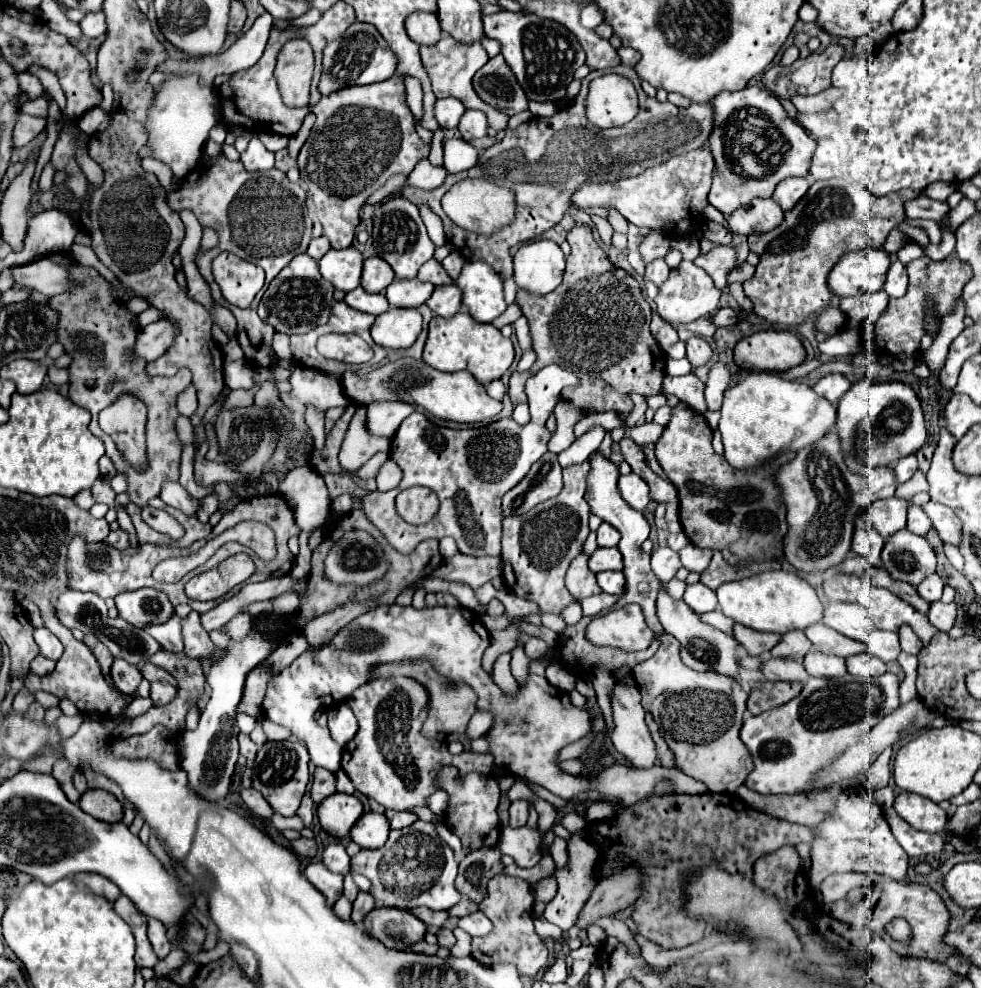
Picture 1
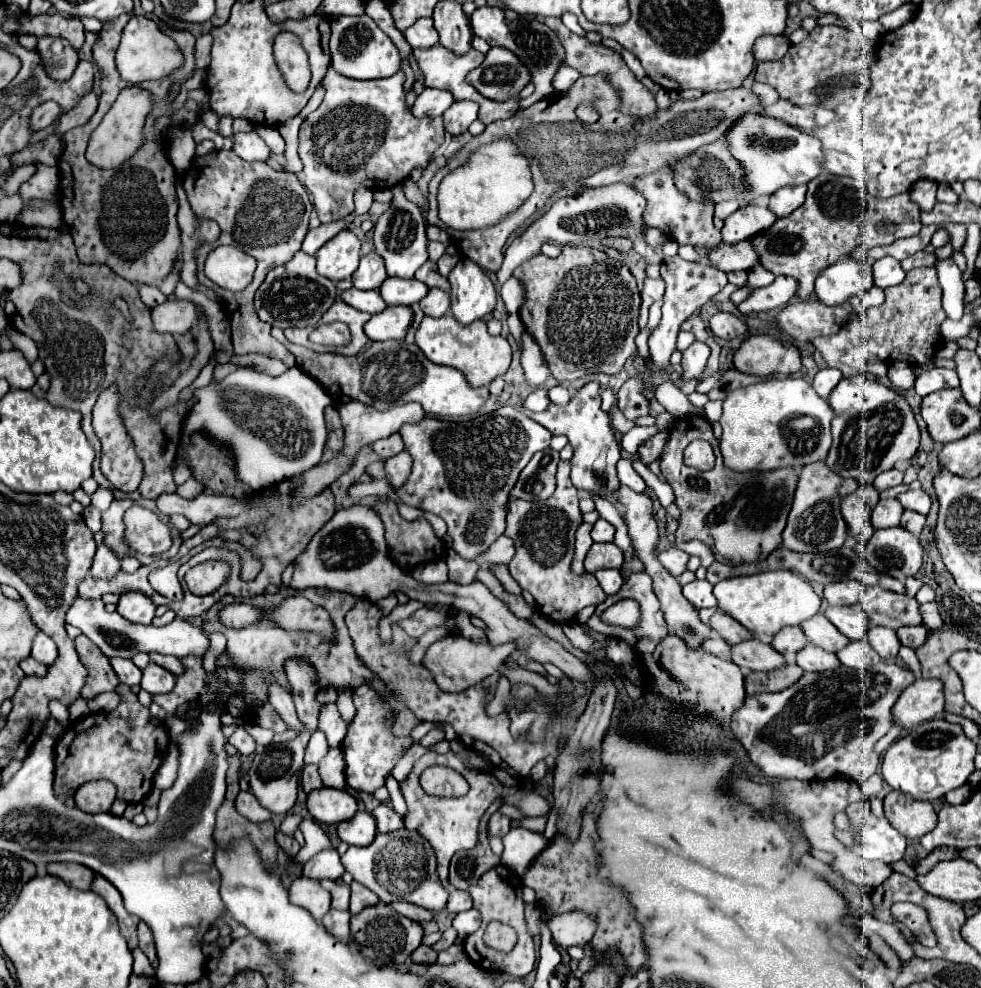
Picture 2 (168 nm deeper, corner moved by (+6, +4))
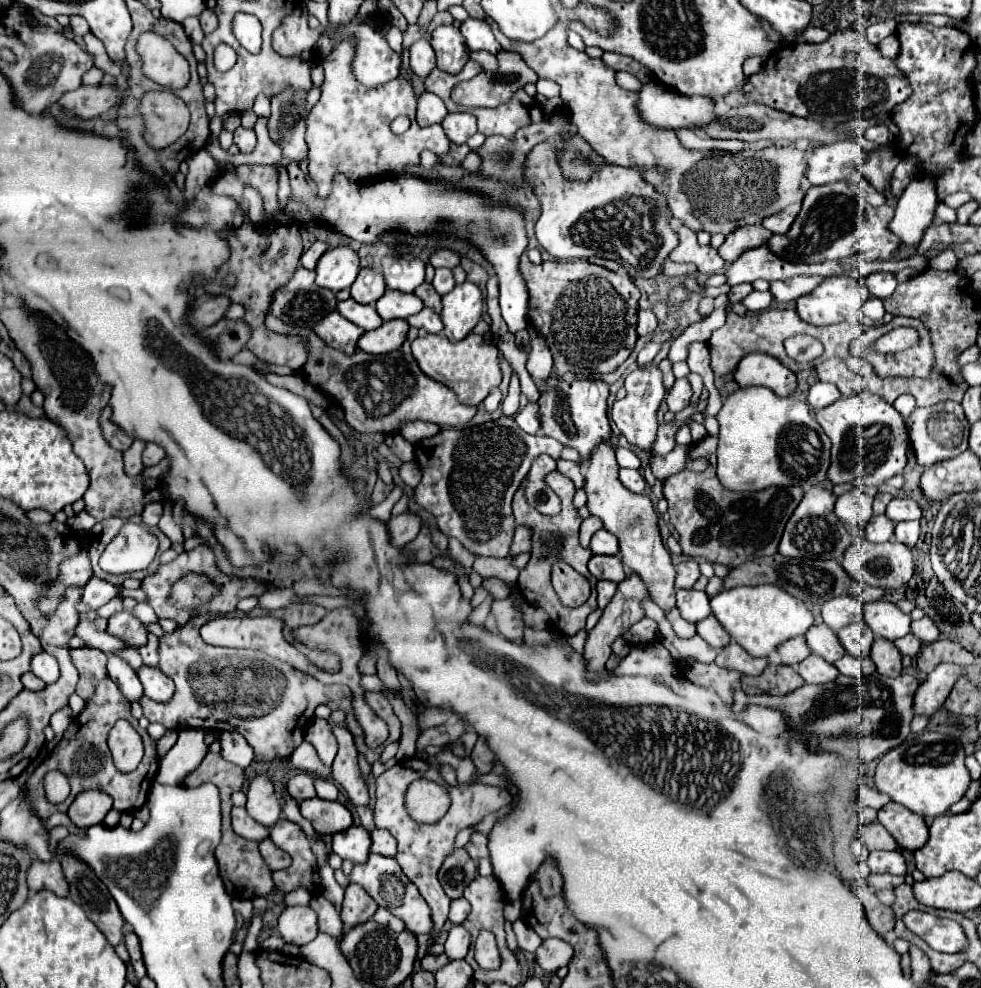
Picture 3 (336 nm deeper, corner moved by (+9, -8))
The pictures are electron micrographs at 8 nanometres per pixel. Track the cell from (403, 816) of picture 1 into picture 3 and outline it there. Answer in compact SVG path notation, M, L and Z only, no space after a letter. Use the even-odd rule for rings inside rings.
M374 829L370 833L372 837L372 853L384 855L384 857L394 857L396 855L396 841L390 833L382 831L382 829Z

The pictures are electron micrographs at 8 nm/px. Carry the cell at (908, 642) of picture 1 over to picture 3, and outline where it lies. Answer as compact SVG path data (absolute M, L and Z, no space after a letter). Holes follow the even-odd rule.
M908 633L906 637L894 641L894 645L898 647L898 651L902 655L910 655L910 657L916 657L920 653L920 649L922 649L922 641L918 637L914 637L912 633Z

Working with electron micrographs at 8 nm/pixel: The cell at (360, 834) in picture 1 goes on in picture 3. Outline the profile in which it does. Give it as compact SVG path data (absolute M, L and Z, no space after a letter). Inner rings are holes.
M352 825L350 829L332 837L332 851L342 859L356 863L366 863L370 853L370 833L364 827Z

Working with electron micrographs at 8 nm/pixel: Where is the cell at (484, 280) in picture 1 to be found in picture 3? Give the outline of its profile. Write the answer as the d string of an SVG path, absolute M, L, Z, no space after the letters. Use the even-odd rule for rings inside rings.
M470 281L456 285L450 293L446 293L442 297L440 317L444 323L442 333L450 341L464 339L482 317L482 293L480 293L480 289Z

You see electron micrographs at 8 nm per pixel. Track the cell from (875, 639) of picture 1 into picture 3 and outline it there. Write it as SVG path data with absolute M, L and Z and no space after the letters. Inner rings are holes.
M876 637L870 659L876 663L876 669L880 675L898 677L902 673L902 655L892 641Z

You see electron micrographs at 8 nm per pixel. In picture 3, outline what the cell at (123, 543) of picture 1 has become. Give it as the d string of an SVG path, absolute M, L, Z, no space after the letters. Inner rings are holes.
M92 577L84 589L82 589L82 603L92 609L92 611L98 611L104 603L108 603L112 597L132 597L134 591L126 591L122 587L114 587L112 583L104 581L104 579L98 579L98 577Z

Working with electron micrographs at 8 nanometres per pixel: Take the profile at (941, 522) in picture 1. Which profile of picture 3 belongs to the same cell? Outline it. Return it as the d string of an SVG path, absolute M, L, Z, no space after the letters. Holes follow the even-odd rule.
M894 497L888 507L886 507L886 515L894 521L894 523L900 523L900 521L912 521L912 519L920 519L922 517L922 511L918 507L918 503L910 497Z

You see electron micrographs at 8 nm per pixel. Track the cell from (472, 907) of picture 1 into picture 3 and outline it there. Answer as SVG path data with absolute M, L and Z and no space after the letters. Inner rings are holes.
M456 899L450 903L450 917L448 919L452 923L460 925L468 917L468 913L470 913L470 903L466 899Z

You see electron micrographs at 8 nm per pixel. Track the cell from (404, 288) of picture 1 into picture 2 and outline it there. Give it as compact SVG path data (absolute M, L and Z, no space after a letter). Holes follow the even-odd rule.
M385 279L381 297L387 305L415 305L427 295L429 287L417 279Z

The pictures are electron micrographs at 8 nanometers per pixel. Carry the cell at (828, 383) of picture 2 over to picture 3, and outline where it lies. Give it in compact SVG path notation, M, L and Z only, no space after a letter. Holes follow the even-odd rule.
M818 381L818 383L812 385L810 391L808 391L808 405L810 405L814 411L818 411L818 409L824 409L824 407L832 405L832 403L838 401L840 397L842 397L842 395L840 395L840 391L838 391L836 385Z

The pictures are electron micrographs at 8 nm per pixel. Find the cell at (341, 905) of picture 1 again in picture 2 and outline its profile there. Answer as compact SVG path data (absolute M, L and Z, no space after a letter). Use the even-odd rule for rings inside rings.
M329 909L329 913L321 919L321 923L325 925L325 929L329 933L333 933L337 939L351 943L351 935L349 935L349 911L341 911L341 909Z

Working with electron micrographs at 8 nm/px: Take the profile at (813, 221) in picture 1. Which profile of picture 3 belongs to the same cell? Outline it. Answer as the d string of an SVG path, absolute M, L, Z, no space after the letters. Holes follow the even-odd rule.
M836 181L820 187L810 187L790 231L786 235L772 235L768 245L780 259L786 259L790 263L822 263L826 259L838 261L850 255L858 255L858 259L864 261L890 259L900 243L898 237L886 229L892 217L892 207L872 207L866 201L858 199L846 181Z

